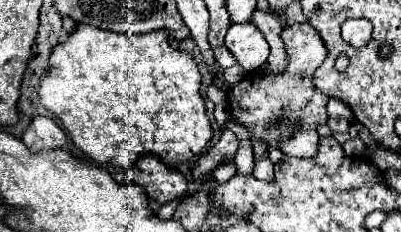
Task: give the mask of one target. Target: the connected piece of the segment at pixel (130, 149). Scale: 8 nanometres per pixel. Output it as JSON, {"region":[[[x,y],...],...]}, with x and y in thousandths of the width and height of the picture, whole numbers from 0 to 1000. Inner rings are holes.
{"region":[[[190,108],[175,168],[135,203],[125,315],[105,341],[95,401],[100,444],[150,504],[185,625],[219,685],[324,720],[319,780],[369,832],[374,901],[394,918],[409,875],[454,858],[469,815],[464,763],[424,711],[484,685],[529,599],[499,366],[489,263],[464,220],[429,211],[414,134],[314,151]]]}

